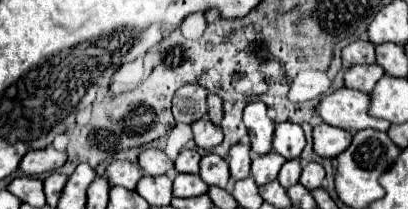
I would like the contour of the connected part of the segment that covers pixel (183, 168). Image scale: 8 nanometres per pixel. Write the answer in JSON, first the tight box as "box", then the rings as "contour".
{"box":[175,150,199,174],"contour":[[[181,150],[175,160],[175,170],[179,174],[197,174],[199,172],[199,152],[197,150]]]}

